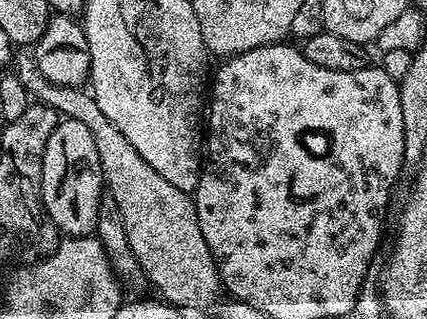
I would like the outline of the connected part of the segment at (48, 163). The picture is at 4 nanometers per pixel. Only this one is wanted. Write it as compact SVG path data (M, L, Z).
M62 119L51 138L47 138L41 171L41 201L58 233L66 237L90 235L97 226L99 202L104 188L99 150L95 150L95 138L91 138L91 130L87 130L83 122Z

